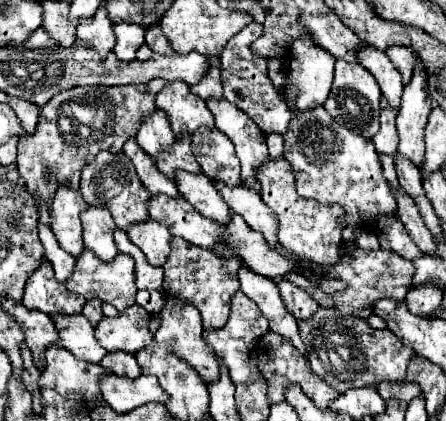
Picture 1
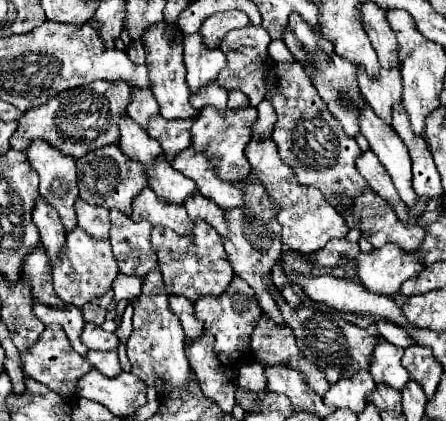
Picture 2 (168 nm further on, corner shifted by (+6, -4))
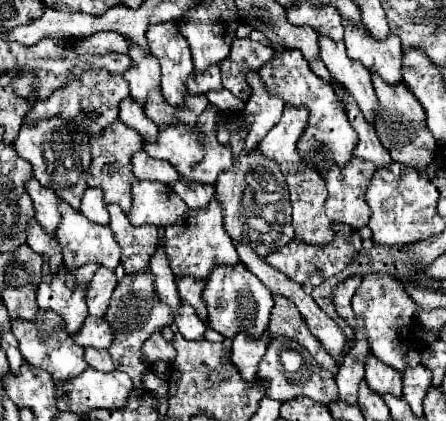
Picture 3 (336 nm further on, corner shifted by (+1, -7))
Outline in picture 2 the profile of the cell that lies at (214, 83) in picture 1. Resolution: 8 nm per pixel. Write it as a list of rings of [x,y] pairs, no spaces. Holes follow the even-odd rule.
[[[199,32],[185,36],[183,48],[185,48],[187,84],[191,92],[197,92],[201,86],[213,82],[227,64],[225,54],[219,48],[205,48]]]

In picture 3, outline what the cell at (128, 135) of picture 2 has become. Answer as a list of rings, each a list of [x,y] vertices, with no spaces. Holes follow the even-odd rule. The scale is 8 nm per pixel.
[[[124,99],[122,107],[120,107],[120,121],[134,129],[144,143],[154,143],[158,139],[158,127],[154,127],[154,123],[150,123],[150,119],[146,119],[142,107],[138,107],[138,103],[134,103],[134,99]]]

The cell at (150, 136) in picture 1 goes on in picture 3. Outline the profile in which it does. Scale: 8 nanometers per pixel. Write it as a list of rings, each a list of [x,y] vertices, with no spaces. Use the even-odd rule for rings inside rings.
[[[130,43],[128,55],[134,59],[134,67],[126,71],[124,79],[130,83],[132,99],[144,107],[148,101],[148,95],[160,89],[160,67],[152,55],[138,51],[138,47],[134,47],[132,43]]]

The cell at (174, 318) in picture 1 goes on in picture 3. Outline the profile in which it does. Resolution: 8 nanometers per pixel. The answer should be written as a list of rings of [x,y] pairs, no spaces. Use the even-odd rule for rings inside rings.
[[[176,279],[178,285],[178,295],[184,303],[188,303],[190,307],[194,307],[194,311],[198,313],[198,317],[202,321],[208,319],[206,315],[206,305],[202,303],[202,291],[204,291],[204,283],[194,283],[192,279]]]

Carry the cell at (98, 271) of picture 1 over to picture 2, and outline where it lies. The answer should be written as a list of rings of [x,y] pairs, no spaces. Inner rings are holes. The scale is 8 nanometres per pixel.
[[[77,226],[73,232],[67,232],[63,254],[57,262],[53,262],[53,288],[61,300],[81,308],[93,298],[103,296],[111,288],[111,282],[117,274],[119,268],[113,258],[109,240],[93,240]]]

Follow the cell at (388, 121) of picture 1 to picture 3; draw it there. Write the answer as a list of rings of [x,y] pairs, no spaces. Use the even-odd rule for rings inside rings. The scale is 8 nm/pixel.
[[[346,19],[344,23],[344,43],[348,57],[352,61],[360,61],[370,73],[376,73],[382,77],[388,85],[402,83],[402,47],[400,39],[396,35],[390,35],[384,41],[376,41],[370,37],[370,33],[354,31]]]

